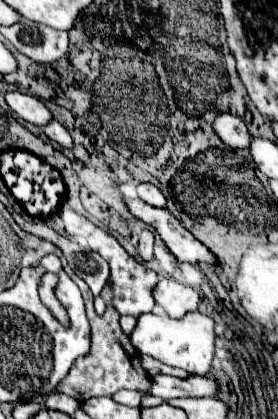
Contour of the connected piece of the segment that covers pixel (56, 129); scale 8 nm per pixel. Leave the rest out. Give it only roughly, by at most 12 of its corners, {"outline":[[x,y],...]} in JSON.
{"outline":[[57,120],[43,128],[63,148],[73,148],[73,138]]}

